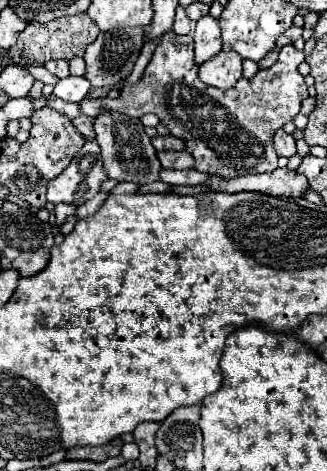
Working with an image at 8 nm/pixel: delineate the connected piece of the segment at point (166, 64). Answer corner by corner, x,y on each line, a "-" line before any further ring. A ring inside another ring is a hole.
169,30
163,34
137,86
123,86
115,99
85,98
79,104
81,112
91,118
105,110
117,110
133,118
153,112
171,134
185,142
185,150
195,158
195,170
205,174
235,178
241,174
275,170
277,154
273,148
273,134
299,114
301,100
309,96
307,84
297,72
305,54
293,44
287,44
269,70
261,68
251,80
241,78
233,88
217,90
199,80
193,50
195,46
189,34
177,36

